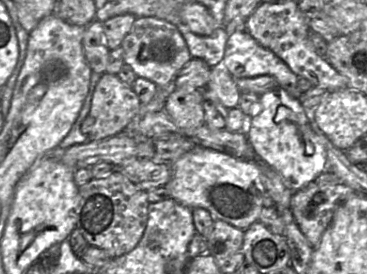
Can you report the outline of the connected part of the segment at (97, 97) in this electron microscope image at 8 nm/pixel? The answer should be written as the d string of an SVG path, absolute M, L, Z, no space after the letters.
M105 72L96 85L90 111L82 123L82 132L89 140L102 140L121 134L139 114L141 102L131 86L123 83L116 74Z

